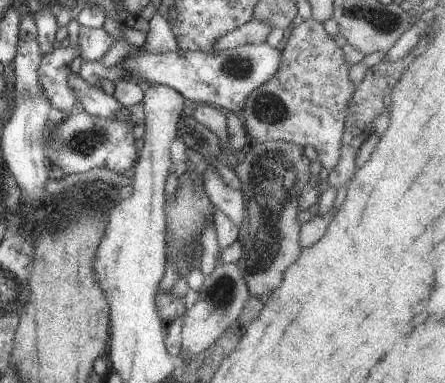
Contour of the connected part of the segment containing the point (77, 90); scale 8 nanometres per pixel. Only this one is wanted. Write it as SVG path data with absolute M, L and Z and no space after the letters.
M69 72L66 77L67 85L78 99L81 109L94 116L107 117L123 108L113 96L103 93L101 88L88 84L82 73Z

